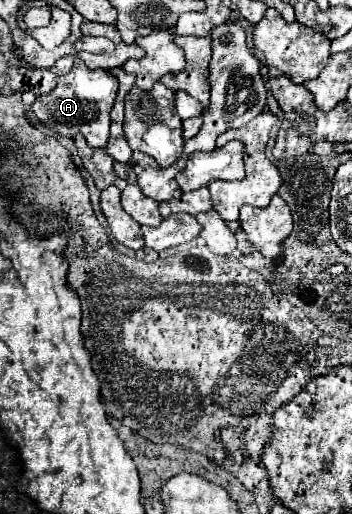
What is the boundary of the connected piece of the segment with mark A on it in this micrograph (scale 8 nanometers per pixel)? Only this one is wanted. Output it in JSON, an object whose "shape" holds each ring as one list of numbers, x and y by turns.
{"shape":[[76,60,70,76,62,76,56,88,50,94,36,96,32,104,32,112,44,124,54,128,60,136,76,136,84,134,88,146,104,148,108,142,110,128,110,108,114,104,118,90,118,80,108,70,90,70,84,62]]}

